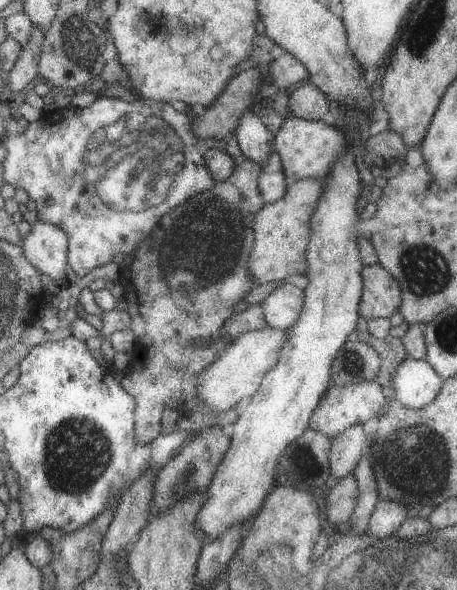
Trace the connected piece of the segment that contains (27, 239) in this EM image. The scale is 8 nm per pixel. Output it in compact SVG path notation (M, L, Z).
M37 220L19 242L23 258L35 266L45 280L65 282L67 266L67 246L69 238L61 226L53 226Z

